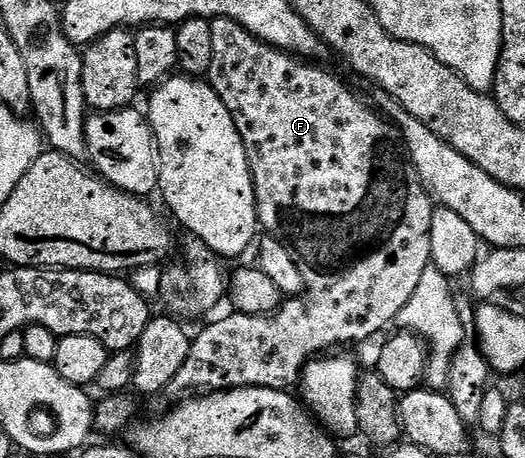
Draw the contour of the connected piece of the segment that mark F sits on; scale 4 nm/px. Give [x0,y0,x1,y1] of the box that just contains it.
[169,18,435,392]

